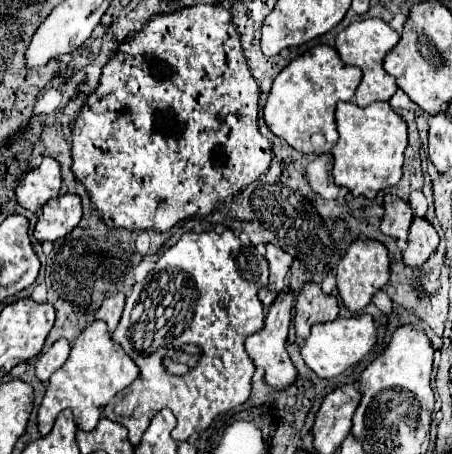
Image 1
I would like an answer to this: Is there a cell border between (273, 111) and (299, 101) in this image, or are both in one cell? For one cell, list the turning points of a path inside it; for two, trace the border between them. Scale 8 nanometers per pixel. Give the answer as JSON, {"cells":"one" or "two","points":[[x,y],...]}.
{"cells":"one","points":[[286,104]]}

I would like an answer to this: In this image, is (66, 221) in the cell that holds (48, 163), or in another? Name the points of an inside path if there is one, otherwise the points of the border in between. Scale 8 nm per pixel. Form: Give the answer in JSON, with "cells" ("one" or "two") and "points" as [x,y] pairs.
{"cells":"two","points":[[38,214],[44,207],[44,204],[48,202],[48,200],[52,200],[52,198],[57,198],[63,191]]}

